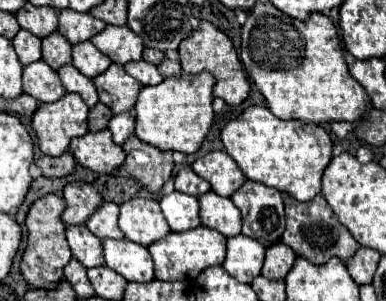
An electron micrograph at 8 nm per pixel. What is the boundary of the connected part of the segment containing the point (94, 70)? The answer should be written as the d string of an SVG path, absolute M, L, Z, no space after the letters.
M83 41L73 47L73 65L87 77L97 77L99 73L105 73L109 69L111 59L101 53L91 41Z

